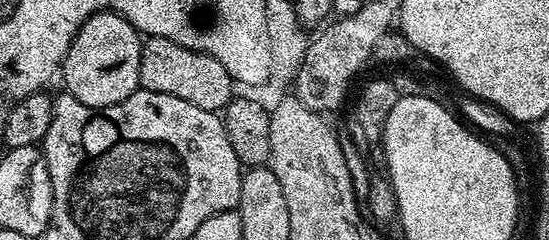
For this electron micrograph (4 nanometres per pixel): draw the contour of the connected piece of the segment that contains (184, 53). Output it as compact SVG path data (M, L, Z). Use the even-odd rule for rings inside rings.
M147 37L143 41L138 85L148 92L180 96L180 100L188 100L188 104L196 104L196 108L215 112L225 111L231 98L236 94L236 83L224 68L224 64L220 64L220 60L184 48L167 38Z

